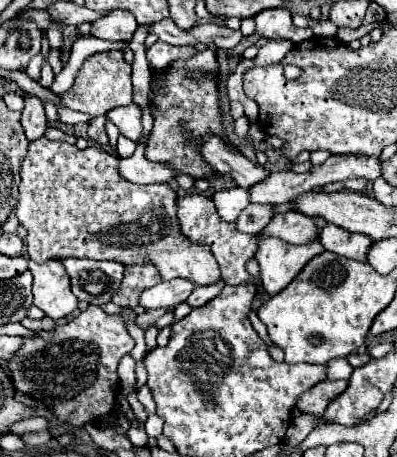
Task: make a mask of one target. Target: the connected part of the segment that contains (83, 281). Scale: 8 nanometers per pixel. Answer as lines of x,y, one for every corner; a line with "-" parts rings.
64,257
60,261
70,277
72,293
80,301
102,305
108,303
114,293
118,293
124,273
122,263
90,261
90,259
74,259
74,257

